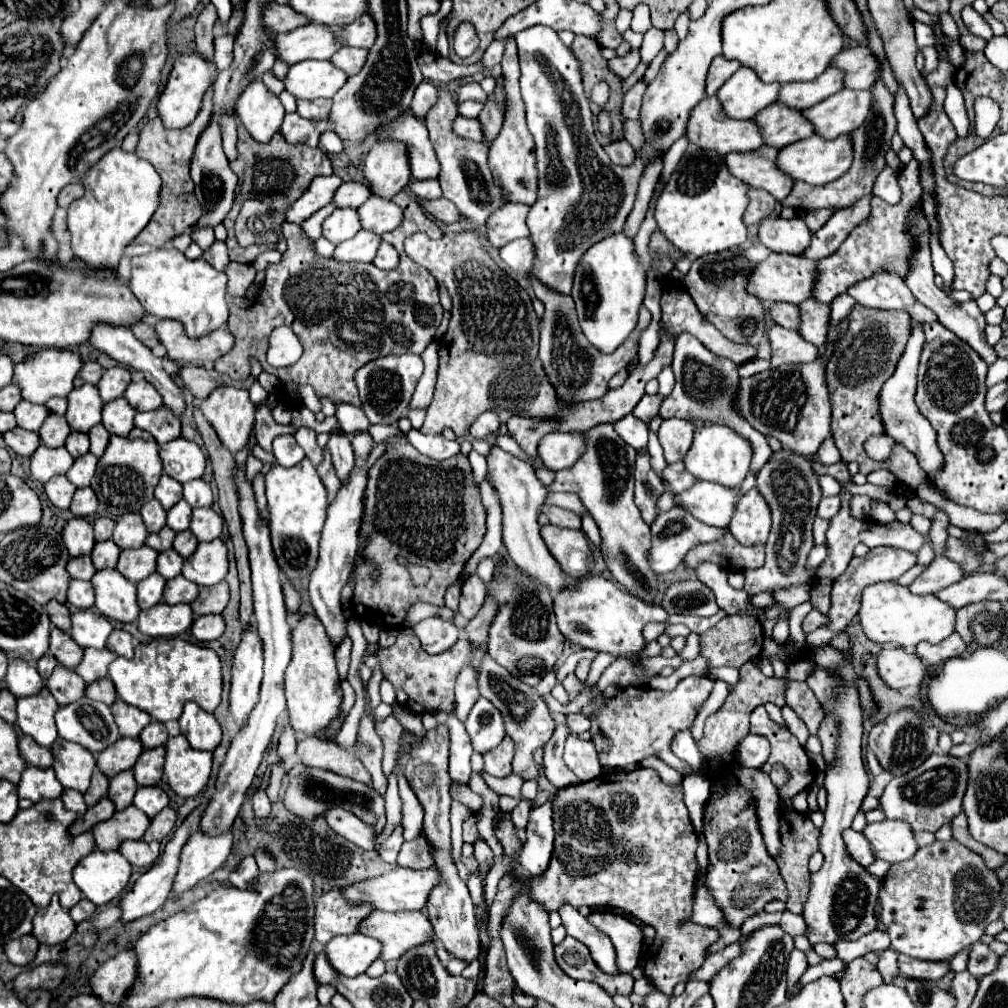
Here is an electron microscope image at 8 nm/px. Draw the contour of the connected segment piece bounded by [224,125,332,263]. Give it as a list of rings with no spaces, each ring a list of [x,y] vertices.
[[[238,125],[238,159],[230,163],[230,167],[238,175],[238,187],[236,187],[234,205],[228,217],[224,219],[224,227],[228,231],[228,239],[226,239],[228,255],[232,261],[238,261],[238,263],[252,263],[254,257],[258,257],[264,251],[264,249],[240,249],[234,239],[234,219],[242,209],[244,199],[258,197],[266,201],[266,205],[270,207],[270,213],[274,213],[274,219],[282,223],[284,219],[282,215],[286,207],[292,205],[304,193],[304,189],[308,189],[308,185],[312,183],[312,177],[332,173],[332,161],[322,149],[310,147],[310,145],[288,145],[288,141],[280,137],[280,133],[276,133],[268,143],[258,143],[258,141],[252,141],[252,135],[244,129],[244,125]]]

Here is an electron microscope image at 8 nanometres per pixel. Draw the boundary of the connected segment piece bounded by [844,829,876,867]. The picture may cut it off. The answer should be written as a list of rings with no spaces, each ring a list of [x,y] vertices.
[[[846,829],[844,843],[848,845],[848,853],[852,855],[852,859],[856,859],[860,865],[868,867],[876,861],[876,857],[872,857],[872,847],[868,847],[868,841],[862,833],[856,833],[854,829]]]

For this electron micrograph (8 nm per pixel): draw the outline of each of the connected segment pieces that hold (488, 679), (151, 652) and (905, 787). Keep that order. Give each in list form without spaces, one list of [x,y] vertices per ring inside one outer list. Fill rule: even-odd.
[[[486,655],[482,661],[478,685],[480,685],[478,687],[480,695],[486,697],[488,701],[492,701],[492,705],[496,705],[496,709],[500,709],[500,713],[504,717],[506,735],[512,737],[512,741],[516,745],[516,755],[512,761],[512,773],[520,775],[524,780],[536,779],[539,775],[540,766],[534,763],[534,751],[545,746],[556,726],[546,703],[542,701],[542,697],[538,695],[538,691],[534,687],[528,687],[522,681],[518,681],[516,677],[512,677],[490,655]]]
[[[180,637],[140,643],[134,649],[132,659],[116,657],[110,665],[110,679],[114,681],[116,693],[122,701],[144,709],[152,719],[162,723],[178,719],[186,701],[198,703],[208,713],[220,705],[222,671],[218,655],[208,647],[188,643]]]
[[[932,755],[922,765],[912,769],[912,773],[904,773],[904,777],[894,777],[886,785],[880,797],[880,809],[884,811],[886,819],[908,821],[914,831],[938,831],[944,823],[950,823],[962,811],[966,781],[966,759]]]

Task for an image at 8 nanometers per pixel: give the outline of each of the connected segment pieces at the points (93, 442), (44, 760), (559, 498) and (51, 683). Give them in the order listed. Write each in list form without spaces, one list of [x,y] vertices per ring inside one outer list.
[[[96,425],[88,435],[90,435],[90,453],[94,453],[96,457],[102,457],[104,449],[108,445],[110,433],[104,429],[104,425]]]
[[[28,735],[20,737],[18,749],[20,749],[20,755],[24,757],[24,761],[28,765],[44,767],[44,769],[52,767],[52,749],[36,745],[36,741],[32,741],[32,737],[28,737]]]
[[[548,493],[546,495],[546,501],[544,505],[556,505],[556,507],[564,507],[564,509],[570,509],[578,515],[586,513],[584,505],[580,503],[580,499],[576,495],[570,495],[570,493]]]
[[[56,665],[52,677],[48,679],[48,689],[58,701],[58,705],[68,705],[84,695],[86,683],[72,669],[64,665]]]

